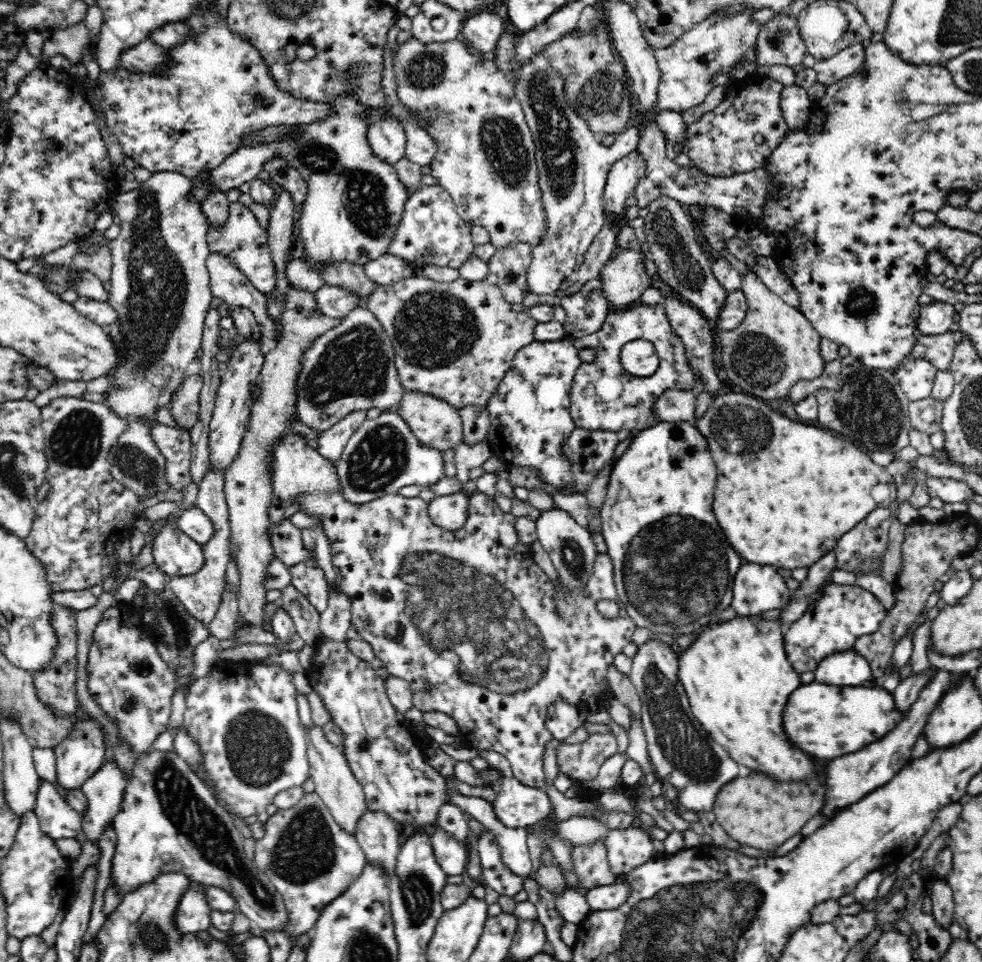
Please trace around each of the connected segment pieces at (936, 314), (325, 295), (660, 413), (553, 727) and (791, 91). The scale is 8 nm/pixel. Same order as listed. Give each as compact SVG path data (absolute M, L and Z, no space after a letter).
M936 300L926 306L921 306L916 320L920 336L942 335L949 332L954 313L953 305Z
M329 285L316 290L315 298L316 305L322 314L340 320L348 316L348 313L358 307L360 302L360 297L356 297L354 291Z
M692 390L667 391L656 400L653 413L662 422L693 422L696 397Z
M554 702L550 709L545 725L554 739L566 741L574 730L581 730L585 713L580 707L567 702Z
M795 84L783 87L780 108L792 130L804 128L811 118L812 102L808 100L806 90Z

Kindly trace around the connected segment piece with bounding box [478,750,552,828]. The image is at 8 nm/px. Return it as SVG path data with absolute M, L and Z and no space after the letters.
M479 751L478 755L483 758L492 768L496 768L503 775L502 784L497 789L497 798L493 804L496 816L500 823L506 827L525 828L543 821L548 817L552 810L552 802L544 789L528 787L520 783L514 773L510 761L497 752Z

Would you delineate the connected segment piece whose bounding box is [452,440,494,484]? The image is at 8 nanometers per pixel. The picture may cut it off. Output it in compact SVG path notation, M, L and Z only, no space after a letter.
M486 440L478 442L478 444L466 444L460 443L454 449L453 470L459 481L464 482L469 480L469 473L473 468L482 467L482 464L488 460L488 458L494 458L493 450Z

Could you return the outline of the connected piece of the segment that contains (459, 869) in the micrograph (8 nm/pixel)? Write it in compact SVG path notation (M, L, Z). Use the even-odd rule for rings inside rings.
M438 827L431 835L431 845L446 877L464 875L468 856L466 839L456 841Z

